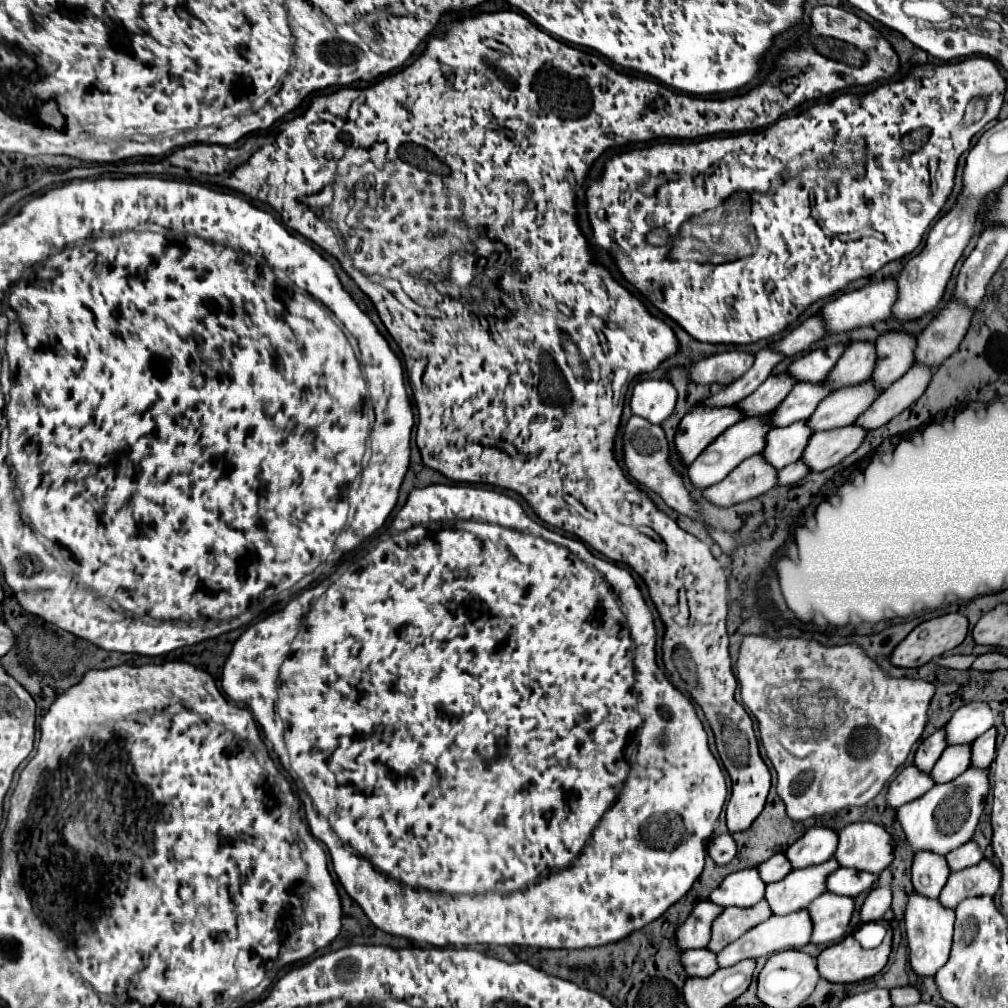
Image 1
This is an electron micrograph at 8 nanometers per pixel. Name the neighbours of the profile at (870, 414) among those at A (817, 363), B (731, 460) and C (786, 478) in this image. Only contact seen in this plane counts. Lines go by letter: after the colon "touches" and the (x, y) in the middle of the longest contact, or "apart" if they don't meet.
A: apart
B: apart
C: apart

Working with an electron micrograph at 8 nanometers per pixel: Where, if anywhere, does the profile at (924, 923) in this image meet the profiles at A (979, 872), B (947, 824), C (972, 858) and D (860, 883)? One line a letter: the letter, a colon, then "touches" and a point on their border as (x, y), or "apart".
A: touches (945, 907)
B: apart
C: apart
D: apart

